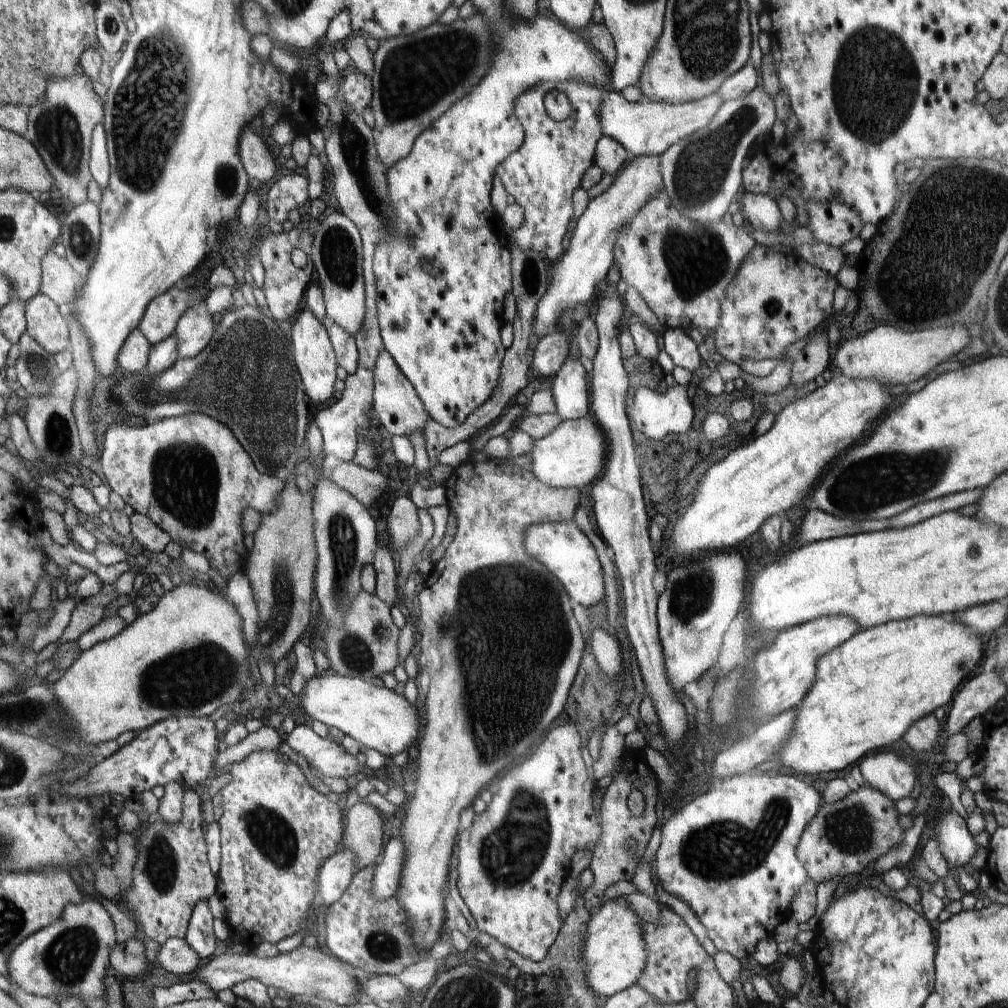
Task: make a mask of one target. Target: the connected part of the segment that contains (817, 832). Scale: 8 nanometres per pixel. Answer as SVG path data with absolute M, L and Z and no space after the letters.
M868 785L850 791L838 802L823 802L801 834L796 847L798 860L815 886L840 876L845 881L902 842L904 829L898 821L899 815L895 801Z

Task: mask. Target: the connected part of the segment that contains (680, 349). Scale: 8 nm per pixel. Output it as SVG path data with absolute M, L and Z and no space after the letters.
M681 328L666 329L660 336L663 340L661 347L672 358L676 366L682 366L690 372L705 368L706 364L697 349L696 343Z

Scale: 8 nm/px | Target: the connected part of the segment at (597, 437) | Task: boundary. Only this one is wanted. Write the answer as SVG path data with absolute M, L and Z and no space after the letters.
M586 415L562 421L554 432L535 440L530 456L533 460L532 470L538 480L559 489L582 490L585 486L591 486L602 475L607 457L607 440L598 423Z

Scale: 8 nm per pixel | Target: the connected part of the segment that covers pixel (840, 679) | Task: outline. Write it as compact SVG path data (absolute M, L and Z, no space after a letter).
M918 615L860 629L844 644L817 662L817 678L797 707L795 729L780 752L782 766L796 772L820 774L844 770L857 764L870 750L878 751L906 734L909 726L936 708L949 708L954 690L979 667L984 649L980 637L968 632L965 624L947 615Z

